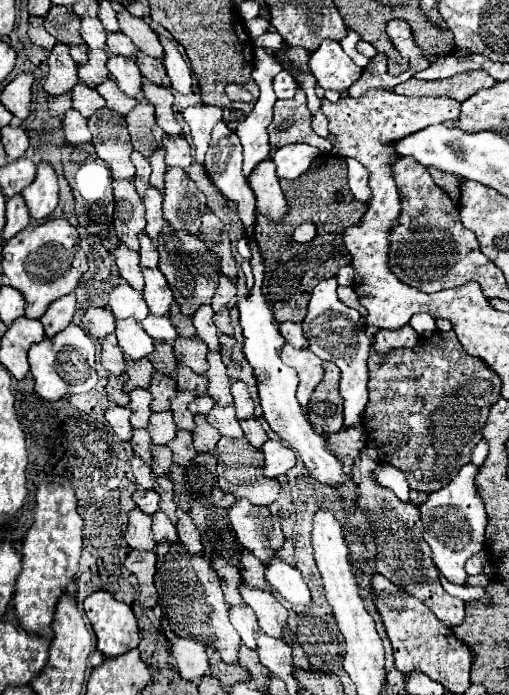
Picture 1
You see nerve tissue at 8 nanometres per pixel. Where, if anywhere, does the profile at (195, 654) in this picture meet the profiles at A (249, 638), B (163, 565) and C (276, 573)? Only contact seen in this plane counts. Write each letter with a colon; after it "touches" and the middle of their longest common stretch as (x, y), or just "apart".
A: apart
B: touches (192, 640)
C: apart

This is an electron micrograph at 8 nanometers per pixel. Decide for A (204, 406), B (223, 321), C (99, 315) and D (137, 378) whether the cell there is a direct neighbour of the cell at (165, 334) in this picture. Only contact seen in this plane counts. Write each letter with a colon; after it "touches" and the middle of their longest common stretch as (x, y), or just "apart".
A: apart
B: apart
C: apart
D: apart

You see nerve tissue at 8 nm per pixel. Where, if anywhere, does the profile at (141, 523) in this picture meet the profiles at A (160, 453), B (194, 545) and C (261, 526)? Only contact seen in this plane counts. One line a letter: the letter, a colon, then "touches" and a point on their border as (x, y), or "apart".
A: apart
B: apart
C: apart

